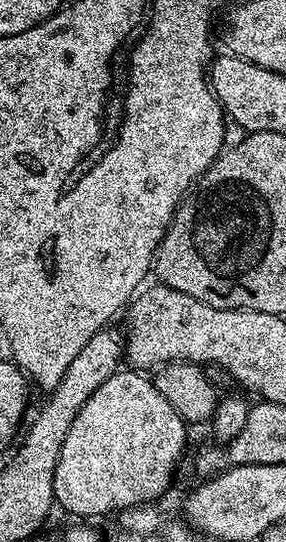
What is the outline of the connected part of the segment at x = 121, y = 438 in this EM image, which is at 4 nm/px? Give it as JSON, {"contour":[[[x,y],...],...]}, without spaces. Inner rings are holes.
{"contour":[[[123,368],[105,380],[105,384],[101,384],[101,388],[97,388],[97,392],[85,400],[81,412],[77,412],[69,428],[69,436],[65,436],[65,444],[61,444],[61,456],[53,476],[55,500],[69,513],[80,514],[83,517],[80,519],[91,520],[87,518],[94,514],[114,515],[133,506],[158,503],[158,498],[171,486],[171,477],[187,446],[189,426],[173,408],[173,404],[169,404],[169,400],[157,392],[154,381],[143,374],[146,373]]]}

